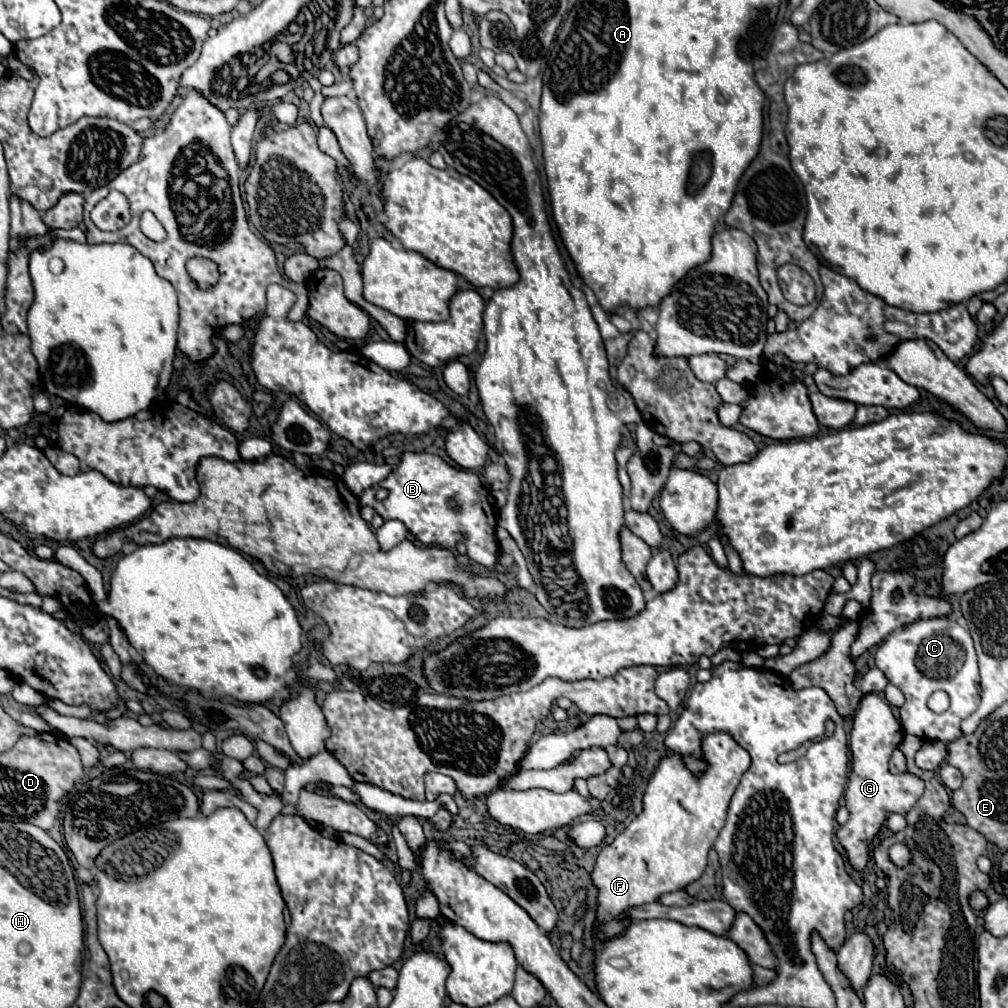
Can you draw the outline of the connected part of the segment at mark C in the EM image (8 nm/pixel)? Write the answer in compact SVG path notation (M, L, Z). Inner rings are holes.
M939 617L929 621L915 621L903 629L893 631L875 651L875 667L885 673L891 685L899 687L905 695L905 705L899 709L899 719L905 733L917 735L919 739L937 739L951 743L959 739L961 721L969 717L979 703L979 671L973 639L967 629L959 627L951 619ZM915 659L917 673L911 673ZM935 691L945 691L951 699L951 707L937 715L929 711L927 699Z

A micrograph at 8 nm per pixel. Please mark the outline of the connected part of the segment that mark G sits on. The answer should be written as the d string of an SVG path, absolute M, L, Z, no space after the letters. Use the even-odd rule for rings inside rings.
M875 693L865 695L859 703L859 711L855 713L853 731L849 737L849 749L853 755L851 775L845 789L845 807L849 809L849 821L841 825L837 831L837 839L845 849L849 865L855 871L863 871L867 867L869 843L879 833L887 815L907 813L923 795L925 783L917 775L909 771L893 775L887 767L891 751L901 743L901 739L903 739L903 729L893 717L891 705Z

